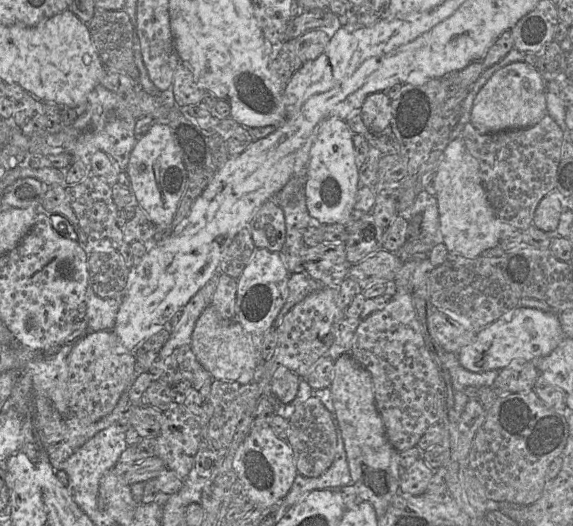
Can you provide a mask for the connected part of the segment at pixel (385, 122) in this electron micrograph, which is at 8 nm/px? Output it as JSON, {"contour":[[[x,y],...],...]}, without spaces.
{"contour":[[[384,92],[369,94],[359,114],[365,126],[373,132],[391,129],[391,100]]]}

